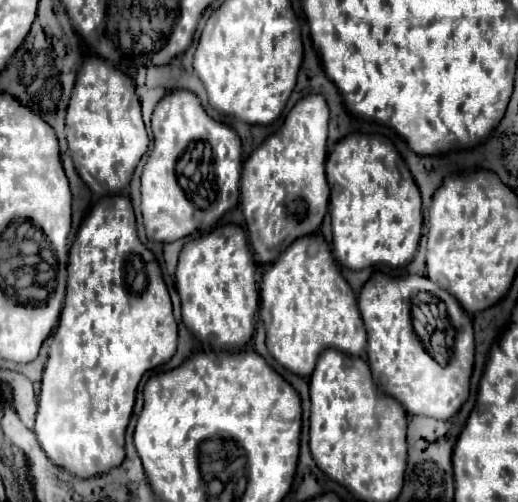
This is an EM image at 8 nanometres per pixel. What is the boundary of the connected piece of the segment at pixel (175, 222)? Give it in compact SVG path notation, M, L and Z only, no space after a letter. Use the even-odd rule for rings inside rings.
M173 90L153 110L151 118L153 130L153 150L147 158L147 164L141 174L141 212L143 224L147 230L147 238L155 242L173 242L179 238L189 236L199 228L195 210L209 210L213 186L215 186L215 172L217 172L217 186L219 186L219 200L223 200L223 214L237 206L239 202L239 176L241 176L241 140L237 132L213 120L201 106L199 98L189 90ZM203 140L203 142L193 142ZM211 148L213 158L209 158ZM215 160L215 168L211 168ZM183 162L183 170L189 176L189 194L177 184L175 168Z

